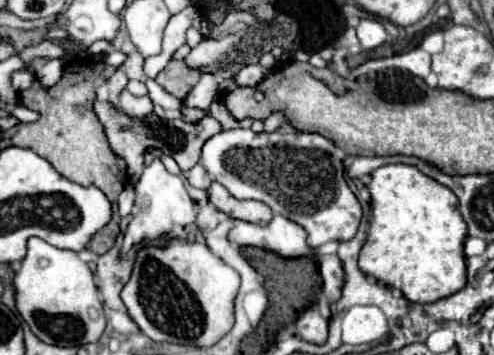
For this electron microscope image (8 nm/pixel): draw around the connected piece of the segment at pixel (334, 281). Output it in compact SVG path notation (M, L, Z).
M318 256L320 258L320 270L322 270L322 282L324 282L324 296L328 304L336 302L340 298L340 290L344 288L344 266L340 266L338 256Z

